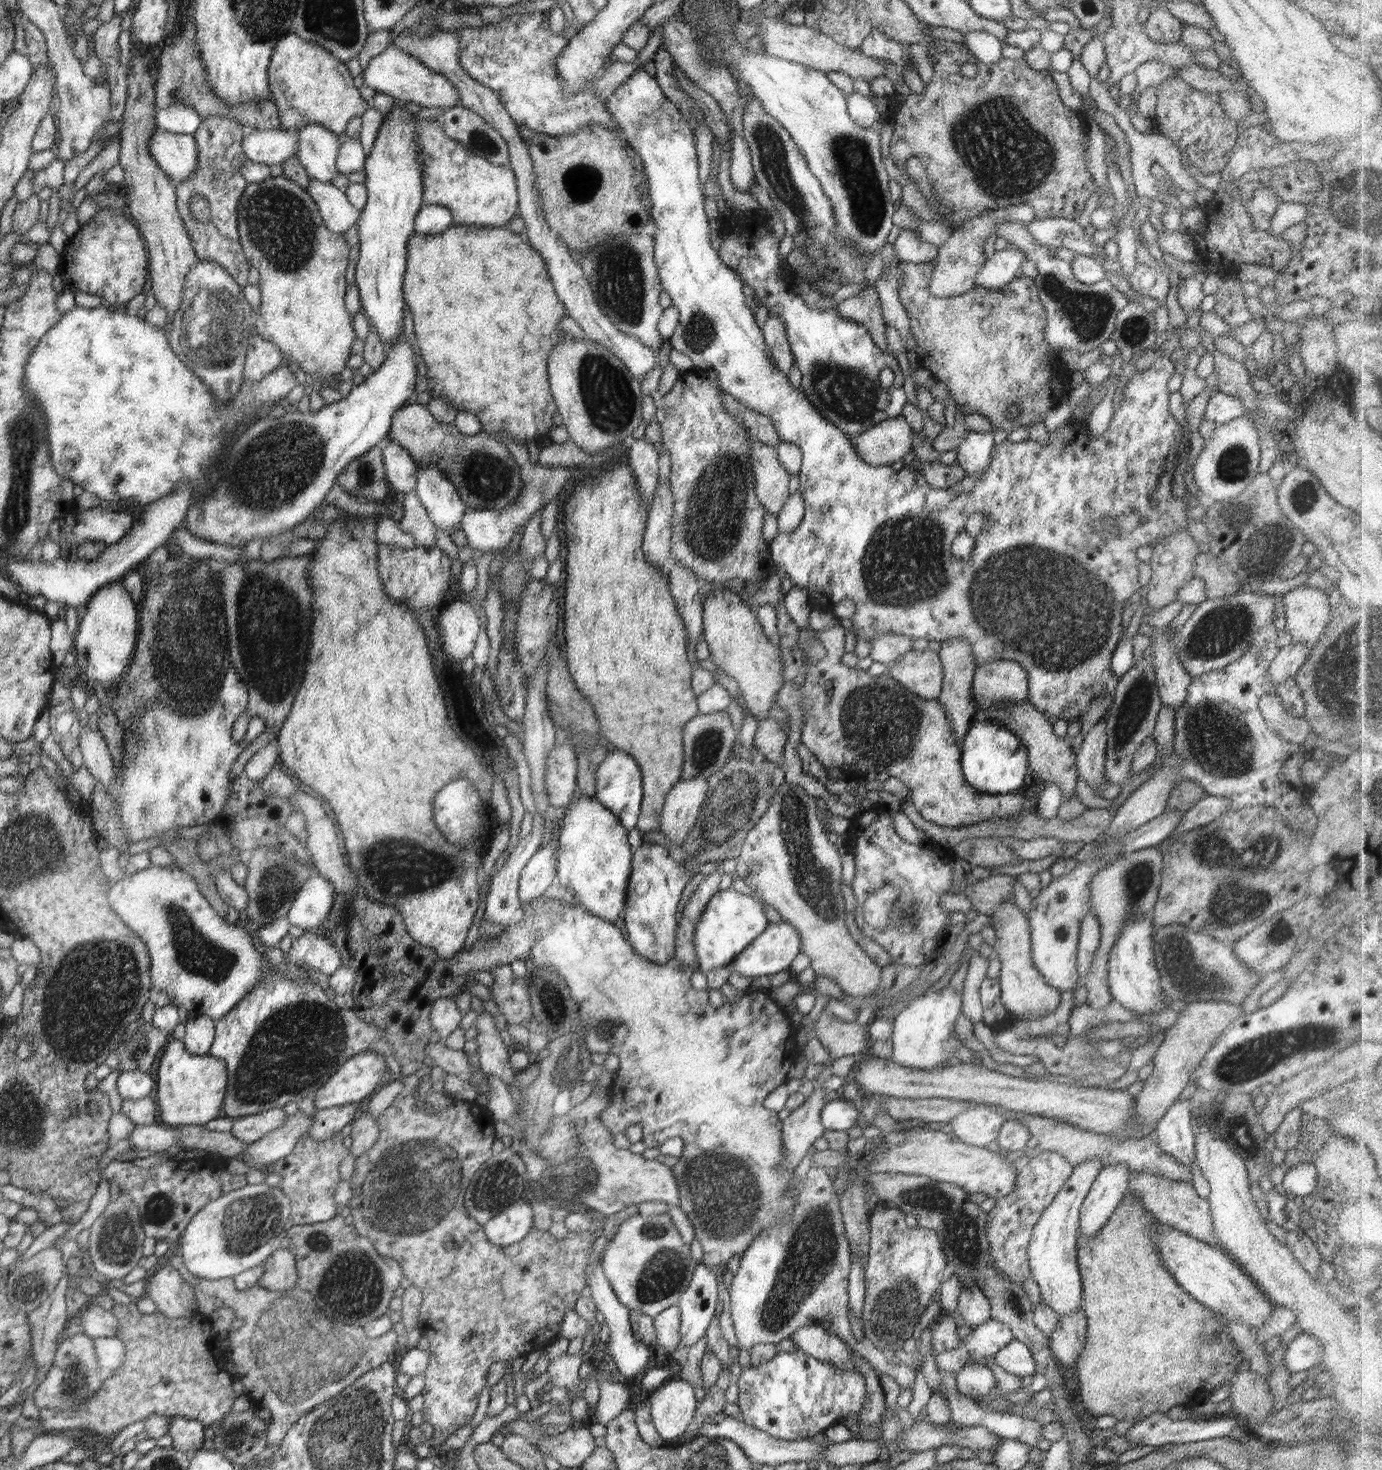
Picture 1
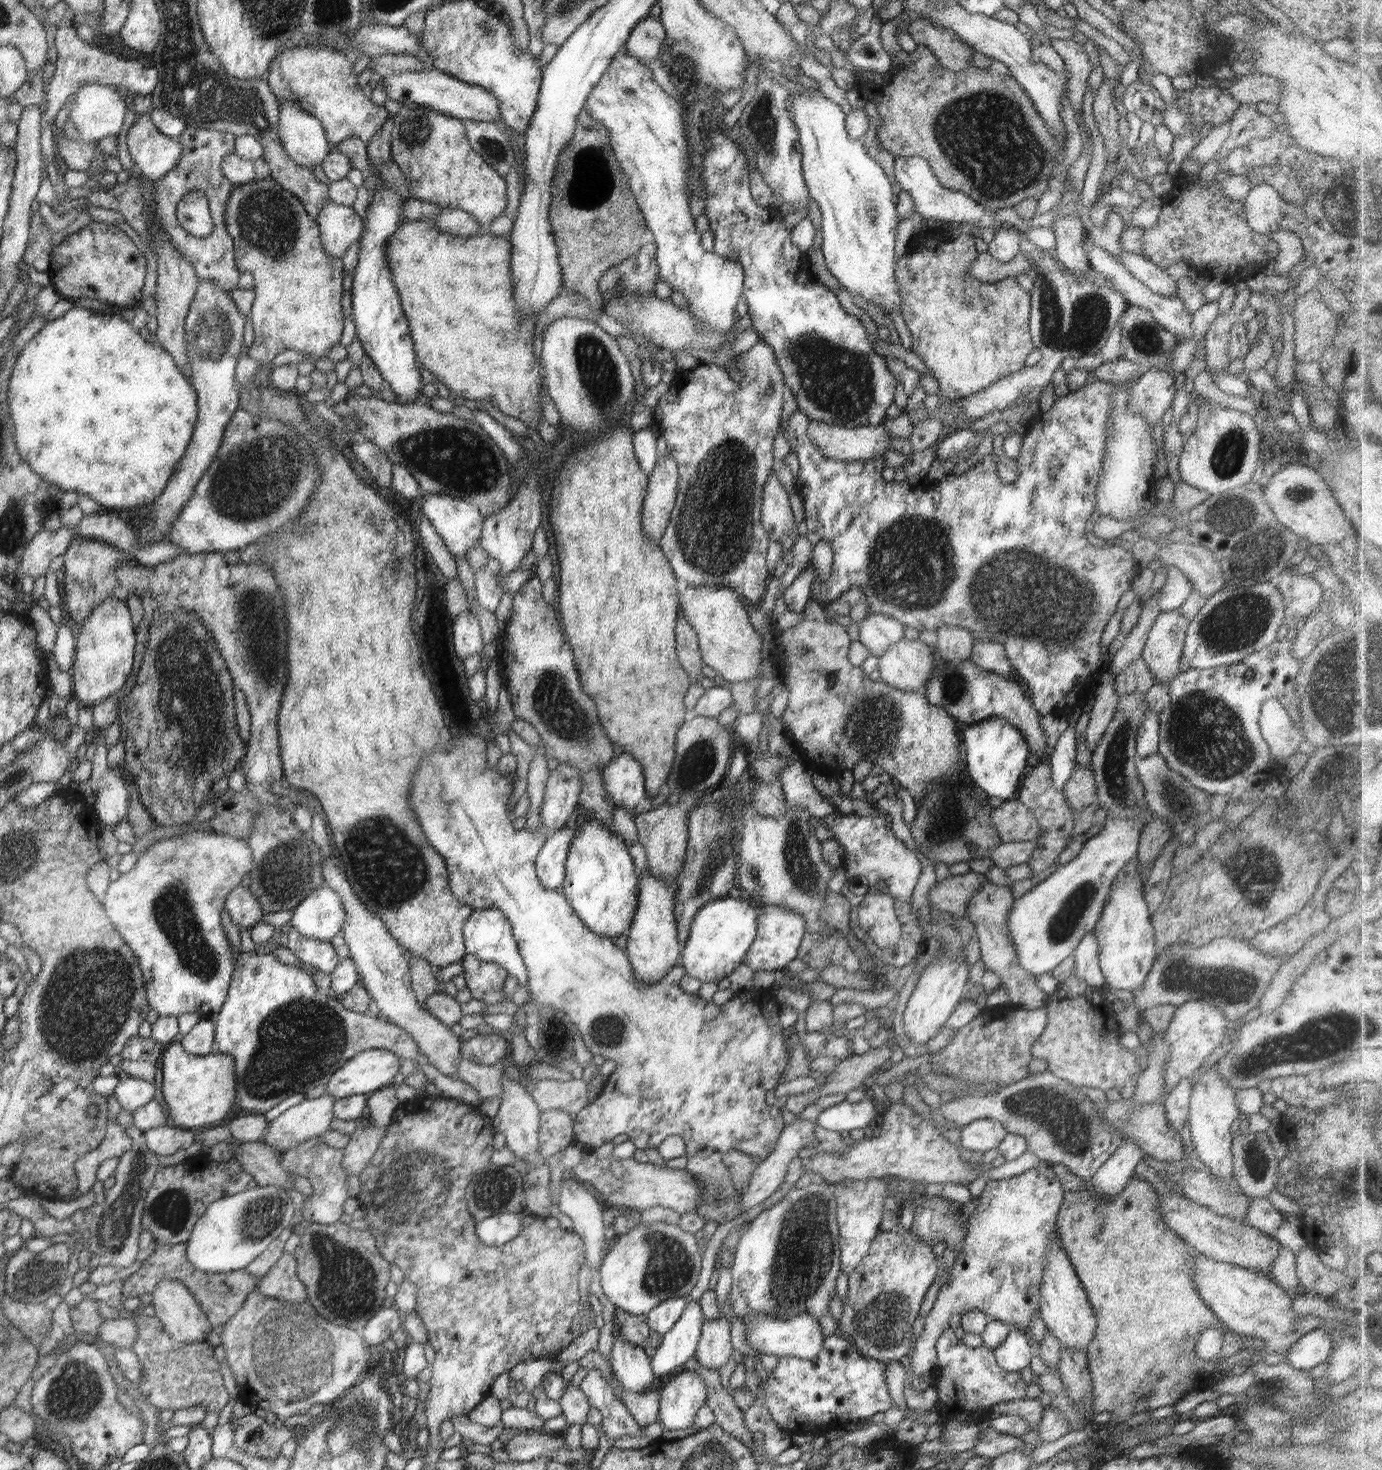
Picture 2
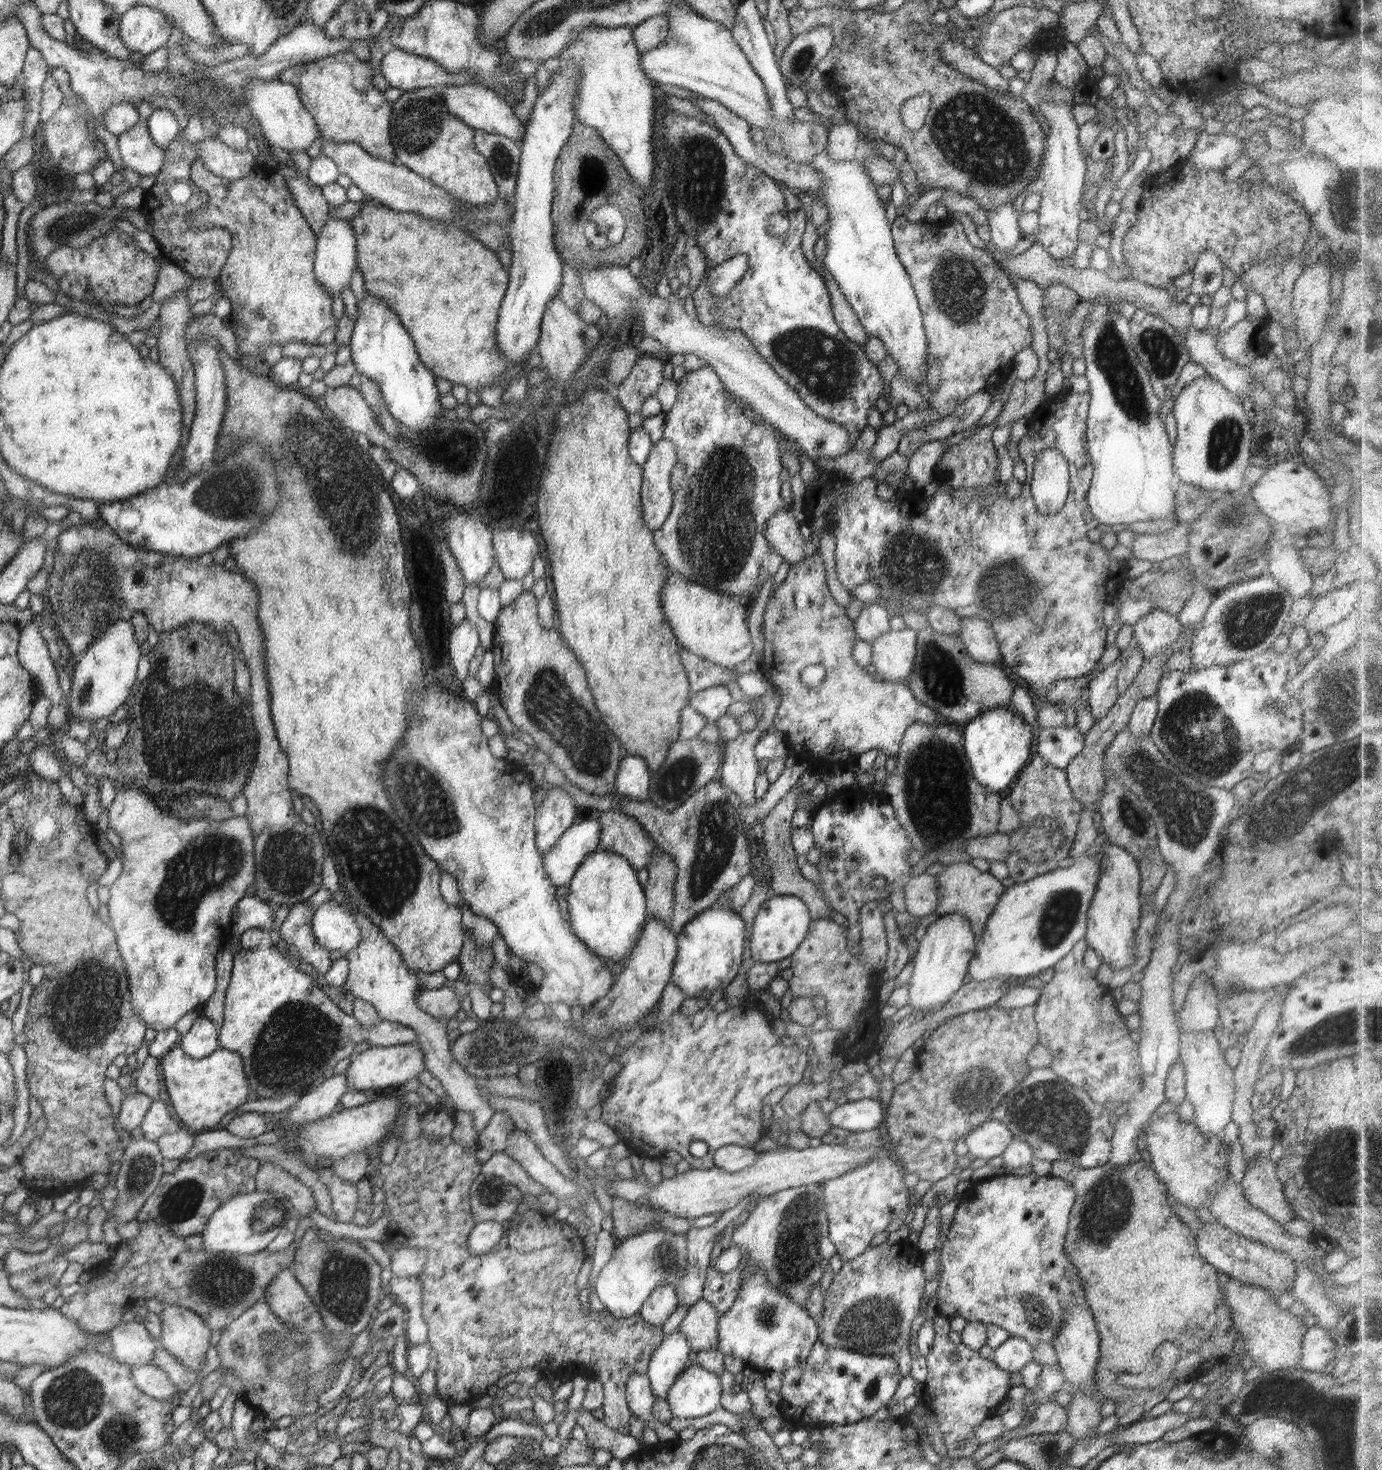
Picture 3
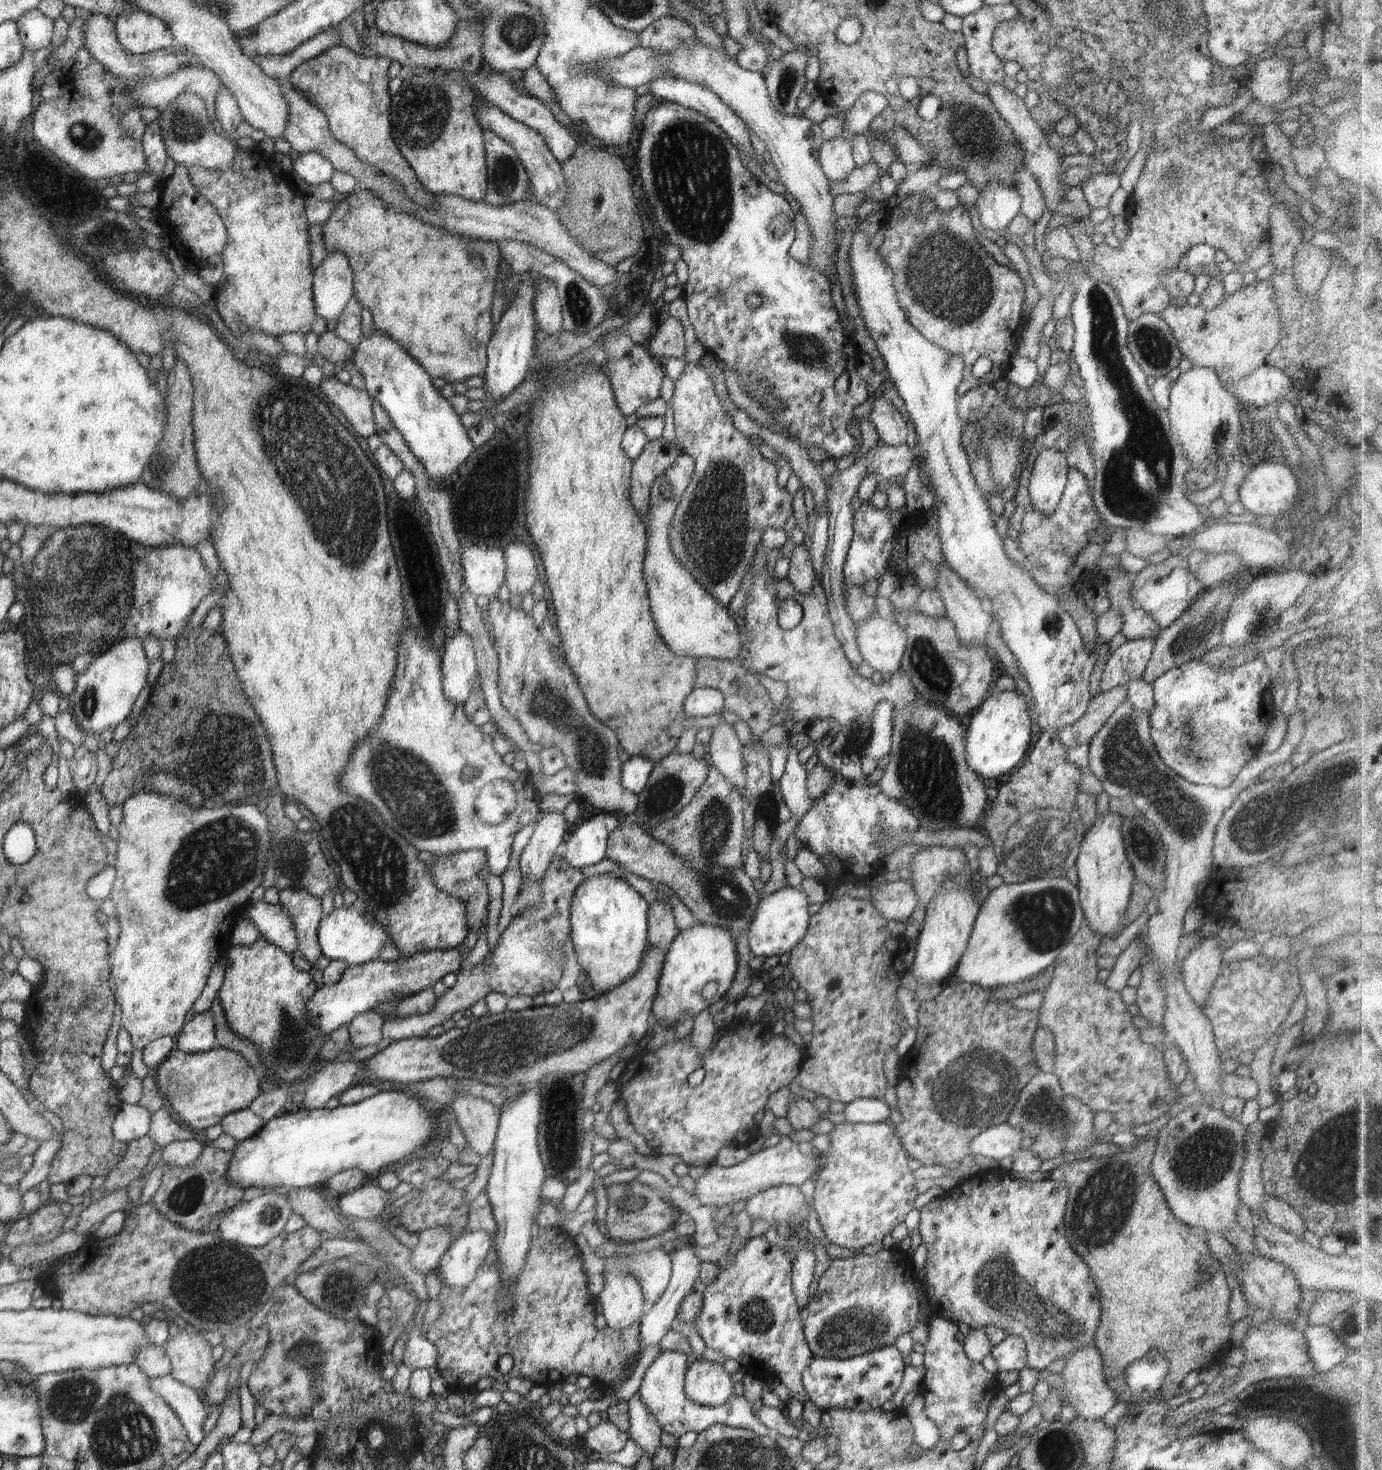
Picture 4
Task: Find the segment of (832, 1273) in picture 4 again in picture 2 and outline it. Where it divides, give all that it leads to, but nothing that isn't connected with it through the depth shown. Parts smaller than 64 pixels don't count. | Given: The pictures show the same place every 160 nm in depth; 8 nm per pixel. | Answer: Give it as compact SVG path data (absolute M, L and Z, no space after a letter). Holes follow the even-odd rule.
M896 1224L892 1230L878 1230L870 1250L848 1275L848 1294L843 1302L837 1334L848 1334L859 1351L877 1354L883 1362L900 1361L910 1354L912 1323L938 1274L932 1246Z

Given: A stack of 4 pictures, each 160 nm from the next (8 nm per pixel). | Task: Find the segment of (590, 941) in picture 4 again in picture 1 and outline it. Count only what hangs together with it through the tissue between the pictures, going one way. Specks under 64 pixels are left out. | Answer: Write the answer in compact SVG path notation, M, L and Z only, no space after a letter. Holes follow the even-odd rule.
M579 793L566 806L566 815L559 823L557 882L586 912L606 922L616 922L626 904L626 887L633 857L627 828L595 796Z

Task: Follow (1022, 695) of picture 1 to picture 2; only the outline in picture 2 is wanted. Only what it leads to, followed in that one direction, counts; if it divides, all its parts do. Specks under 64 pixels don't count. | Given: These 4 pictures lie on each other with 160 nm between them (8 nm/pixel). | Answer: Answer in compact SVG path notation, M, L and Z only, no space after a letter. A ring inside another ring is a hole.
M975 639L969 660L986 672L994 672L1004 678L1014 679L1014 668L1006 657L1004 648L998 642Z

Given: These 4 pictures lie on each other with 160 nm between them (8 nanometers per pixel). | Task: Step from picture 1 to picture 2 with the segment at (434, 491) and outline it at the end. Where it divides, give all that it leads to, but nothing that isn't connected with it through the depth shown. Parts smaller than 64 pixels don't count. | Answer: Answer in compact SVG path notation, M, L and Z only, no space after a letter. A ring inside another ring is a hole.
M421 494L424 516L436 528L454 556L464 556L479 544L483 516L475 504L445 494Z

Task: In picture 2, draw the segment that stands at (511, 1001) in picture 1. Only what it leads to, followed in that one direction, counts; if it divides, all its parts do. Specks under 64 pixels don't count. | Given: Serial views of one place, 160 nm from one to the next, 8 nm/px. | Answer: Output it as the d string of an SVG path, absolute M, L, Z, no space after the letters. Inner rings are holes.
M467 954L462 959L462 970L472 998L483 1000L486 1004L496 1004L511 998L502 992L504 982L509 975L504 966L495 962L484 962L474 955Z

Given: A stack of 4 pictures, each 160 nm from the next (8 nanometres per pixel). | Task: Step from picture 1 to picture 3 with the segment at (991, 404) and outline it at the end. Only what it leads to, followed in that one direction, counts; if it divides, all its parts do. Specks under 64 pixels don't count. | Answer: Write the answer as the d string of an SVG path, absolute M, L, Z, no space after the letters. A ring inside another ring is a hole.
M893 215L891 233L896 254L899 256L901 264L905 267L908 276L910 276L910 279L912 280L912 286L914 287L914 292L923 314L923 325L927 336L927 351L929 352L929 354L927 354L929 356L929 360L927 360L929 362L929 377L927 376L927 381L929 382L930 393L926 400L928 400L930 408L934 409L936 415L950 415L963 400L966 400L975 392L999 385L1005 378L1011 376L1012 359L1014 358L1014 355L1018 351L1031 346L1032 333L1030 328L1030 317L1023 309L1015 286L1011 282L1009 276L1002 268L1000 268L1000 266L998 266L997 260L995 260L990 253L986 252L984 249L974 247L970 241L968 241L962 223L954 222L952 224L942 224L942 226L938 226L938 224L929 223L925 220L917 223L910 222L909 220L906 220L906 217Z

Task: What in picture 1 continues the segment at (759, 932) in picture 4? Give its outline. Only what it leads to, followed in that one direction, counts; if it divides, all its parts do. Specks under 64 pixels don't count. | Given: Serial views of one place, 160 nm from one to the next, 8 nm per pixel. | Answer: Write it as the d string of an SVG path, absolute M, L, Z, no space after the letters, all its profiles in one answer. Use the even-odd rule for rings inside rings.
M769 921L764 932L730 966L749 980L756 976L778 974L789 968L801 952L801 941L799 932L790 923Z

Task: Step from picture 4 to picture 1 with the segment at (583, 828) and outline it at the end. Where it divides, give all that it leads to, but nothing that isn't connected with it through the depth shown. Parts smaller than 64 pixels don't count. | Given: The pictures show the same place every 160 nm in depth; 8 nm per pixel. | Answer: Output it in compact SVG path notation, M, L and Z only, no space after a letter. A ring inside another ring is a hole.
M549 839L531 856L519 878L519 897L529 903L557 882L557 849Z

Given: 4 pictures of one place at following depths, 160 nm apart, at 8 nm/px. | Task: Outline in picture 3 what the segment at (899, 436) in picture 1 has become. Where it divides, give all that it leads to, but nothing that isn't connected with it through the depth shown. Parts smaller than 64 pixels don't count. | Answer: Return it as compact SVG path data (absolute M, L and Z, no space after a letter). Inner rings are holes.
M627 267L580 268L578 275L587 299L598 305L610 320L634 316L642 321L644 335L659 340L670 354L698 355L722 379L726 390L743 400L786 439L796 441L808 457L834 458L854 448L854 444L849 443L848 431L808 409L801 396L759 355L750 339L737 328L704 326L686 313L685 299L673 293L666 298L650 295Z

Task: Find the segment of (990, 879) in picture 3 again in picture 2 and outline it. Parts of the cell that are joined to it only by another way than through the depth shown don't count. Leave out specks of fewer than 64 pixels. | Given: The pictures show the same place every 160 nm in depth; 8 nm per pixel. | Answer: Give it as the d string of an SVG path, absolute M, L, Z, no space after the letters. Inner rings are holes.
M989 880L984 884L974 898L968 903L965 910L965 916L970 918L970 922L976 928L976 938L980 944L980 954L985 970L991 970L1001 976L1000 988L1008 991L1011 1008L1035 1009L1044 1007L1048 993L1043 992L1036 985L1036 976L1019 967L1017 956L1015 955L1015 946L1007 930L1007 916L1014 902L1013 892L1010 887L996 886Z

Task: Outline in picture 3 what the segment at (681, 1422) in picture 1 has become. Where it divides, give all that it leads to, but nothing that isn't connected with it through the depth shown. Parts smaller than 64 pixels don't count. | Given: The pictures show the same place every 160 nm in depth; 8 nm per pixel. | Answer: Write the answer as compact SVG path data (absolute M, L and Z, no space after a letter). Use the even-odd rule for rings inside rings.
M692 1364L670 1387L666 1399L674 1418L700 1418L721 1406L720 1398L720 1378L700 1364Z

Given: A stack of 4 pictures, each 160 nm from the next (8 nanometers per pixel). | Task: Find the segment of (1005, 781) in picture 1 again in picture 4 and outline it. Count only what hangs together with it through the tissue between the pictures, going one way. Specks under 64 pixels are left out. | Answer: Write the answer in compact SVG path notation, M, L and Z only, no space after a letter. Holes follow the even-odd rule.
M1018 691L993 692L965 723L966 762L981 777L996 778L1020 765L1032 744L1032 720L1023 694Z

